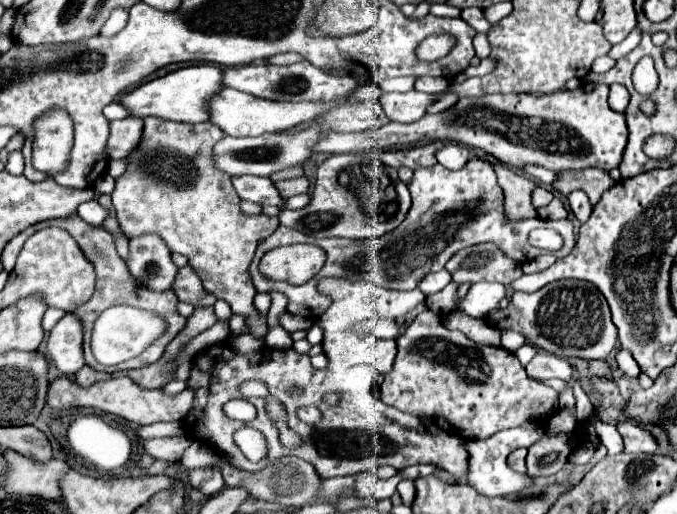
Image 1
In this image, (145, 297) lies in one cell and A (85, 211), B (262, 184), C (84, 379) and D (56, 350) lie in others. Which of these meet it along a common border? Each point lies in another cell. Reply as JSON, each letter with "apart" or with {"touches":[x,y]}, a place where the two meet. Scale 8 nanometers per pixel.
{"A":{"touches":[86,222]},"B":"apart","C":{"touches":[99,370]},"D":{"touches":[82,337]}}

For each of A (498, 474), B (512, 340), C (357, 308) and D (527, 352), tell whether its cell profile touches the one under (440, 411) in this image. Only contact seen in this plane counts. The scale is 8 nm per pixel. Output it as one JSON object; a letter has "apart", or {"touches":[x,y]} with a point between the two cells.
{"A":{"touches":[501,430]},"B":{"touches":[507,349]},"C":{"touches":[394,360]},"D":{"touches":[519,360]}}

